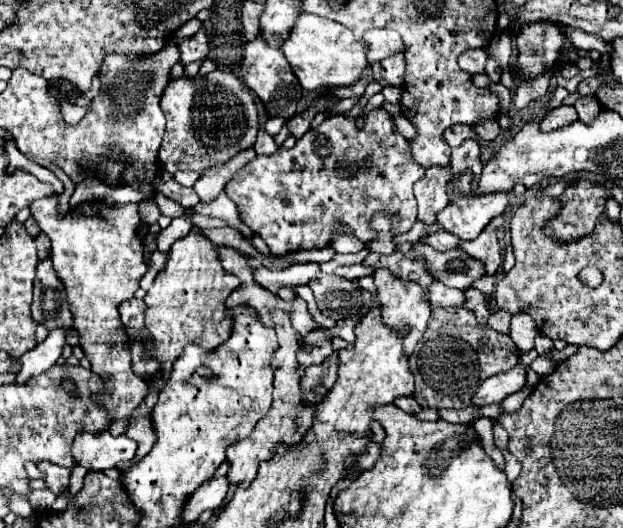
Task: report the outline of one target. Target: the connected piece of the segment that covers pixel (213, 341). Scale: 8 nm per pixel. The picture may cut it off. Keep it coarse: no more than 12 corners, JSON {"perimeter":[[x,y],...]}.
{"perimeter":[[199,227],[143,299],[163,383],[189,341],[231,335],[239,279]]}

